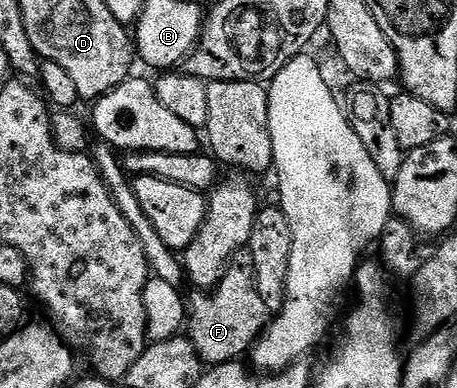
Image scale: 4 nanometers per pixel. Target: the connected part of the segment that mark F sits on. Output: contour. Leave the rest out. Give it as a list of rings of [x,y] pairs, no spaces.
[[[240,251],[231,258],[223,280],[215,286],[210,294],[211,302],[208,305],[199,305],[189,313],[189,340],[202,359],[204,366],[214,367],[217,365],[229,365],[240,360],[239,356],[246,354],[251,346],[258,341],[264,329],[269,324],[269,314],[265,303],[259,294],[259,286],[255,284],[255,261],[250,252]]]

